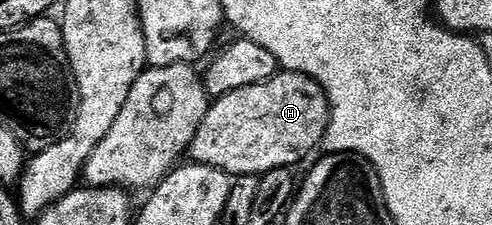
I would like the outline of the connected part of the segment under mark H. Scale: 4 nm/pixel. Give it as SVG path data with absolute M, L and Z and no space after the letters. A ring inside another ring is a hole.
M281 70L274 78L258 85L246 85L242 89L234 89L234 93L219 96L209 106L202 125L198 125L198 133L188 146L187 154L191 162L213 167L233 177L261 176L283 167L292 169L295 163L302 162L315 147L323 144L331 112L326 93L316 79L297 71Z

